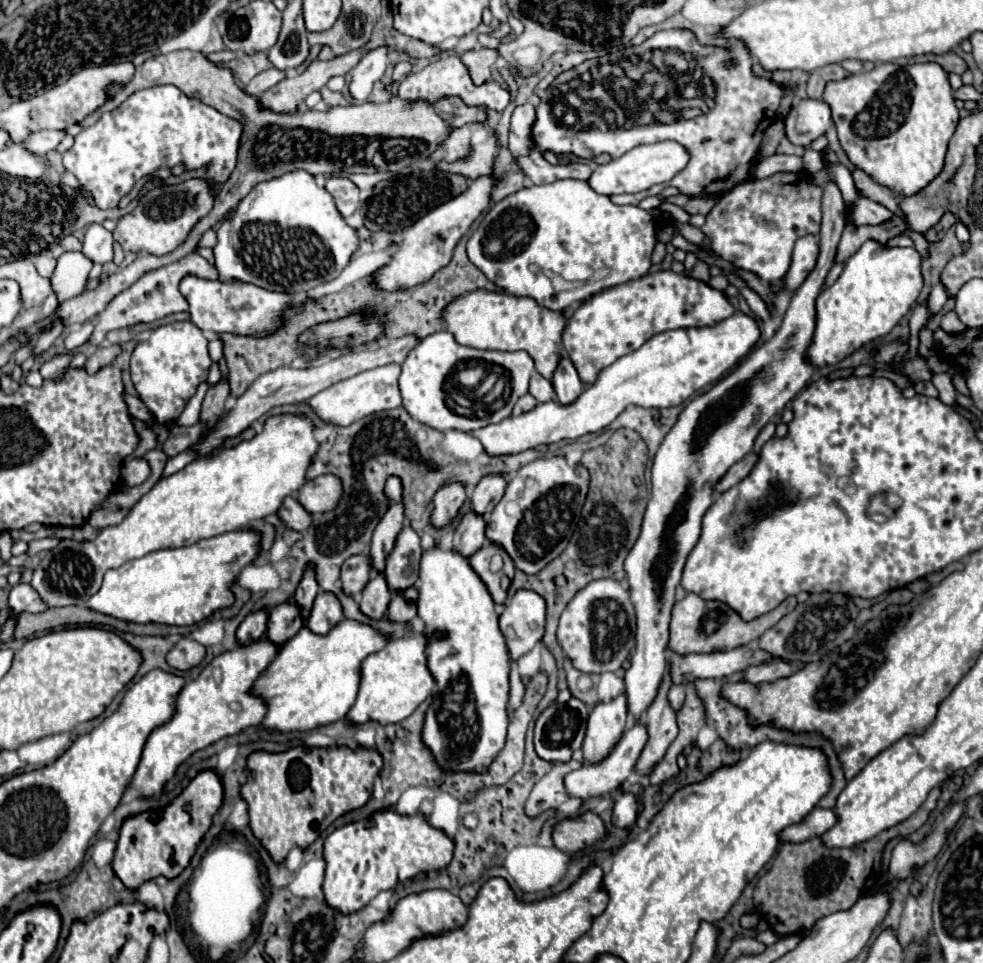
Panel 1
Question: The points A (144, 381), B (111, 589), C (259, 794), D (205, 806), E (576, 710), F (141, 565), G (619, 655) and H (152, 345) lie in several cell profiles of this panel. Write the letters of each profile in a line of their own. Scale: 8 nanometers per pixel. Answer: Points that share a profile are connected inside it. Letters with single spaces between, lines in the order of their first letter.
A H
B F
C
D
E
G

